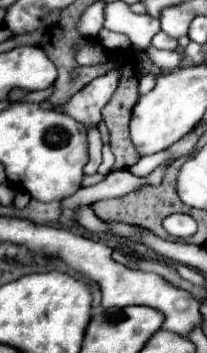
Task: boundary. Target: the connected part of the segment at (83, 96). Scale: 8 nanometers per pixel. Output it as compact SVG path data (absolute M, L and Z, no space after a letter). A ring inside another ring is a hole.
M109 71L91 81L77 95L73 95L71 101L61 111L81 121L87 127L97 127L101 121L101 109L111 99L113 91L117 89L117 83L119 83L119 73Z

